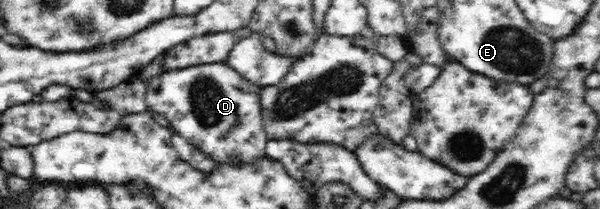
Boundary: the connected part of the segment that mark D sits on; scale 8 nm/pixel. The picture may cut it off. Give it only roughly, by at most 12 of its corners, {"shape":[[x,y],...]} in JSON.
{"shape":[[227,61],[165,71],[145,105],[215,162],[265,157],[261,89]]}

